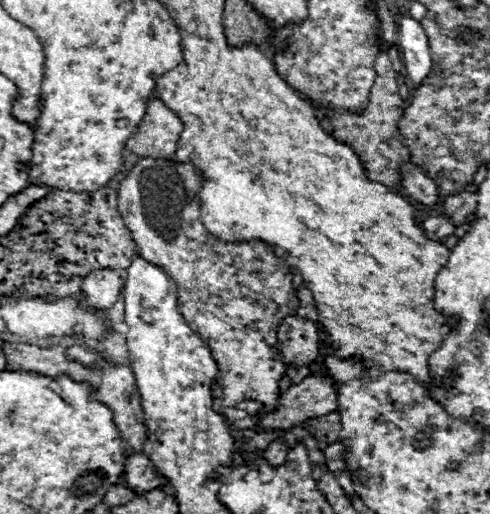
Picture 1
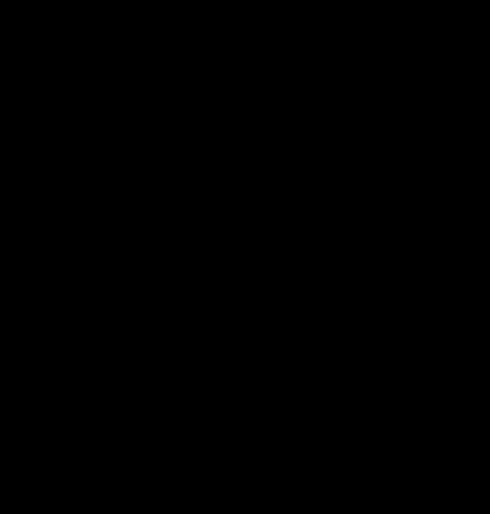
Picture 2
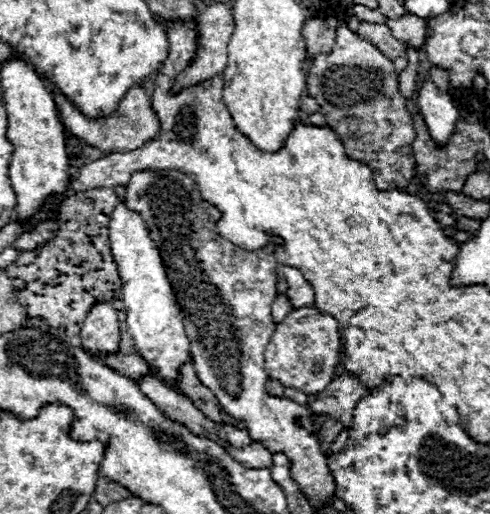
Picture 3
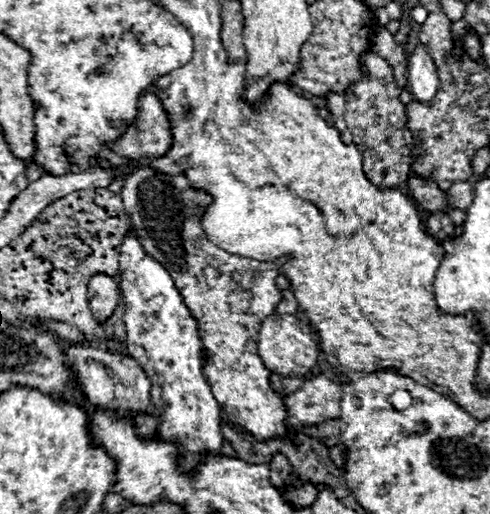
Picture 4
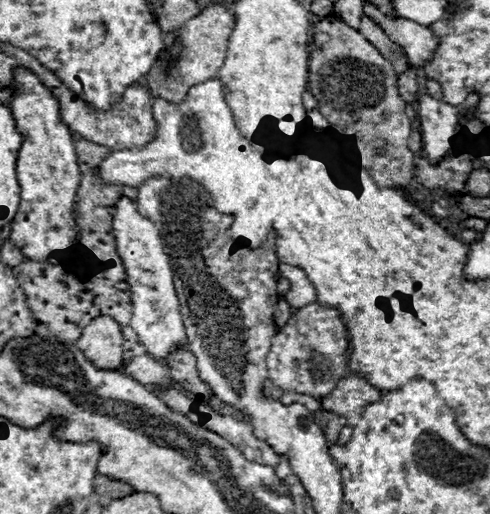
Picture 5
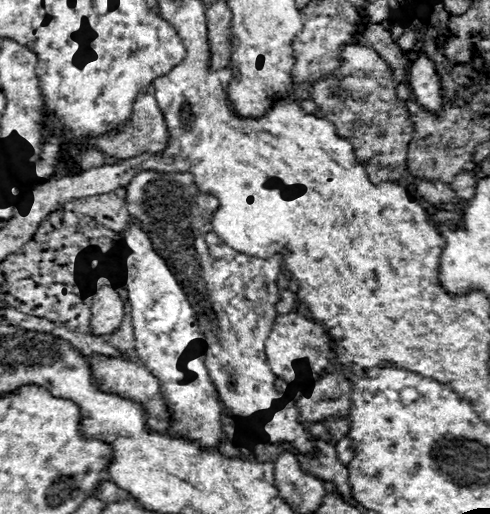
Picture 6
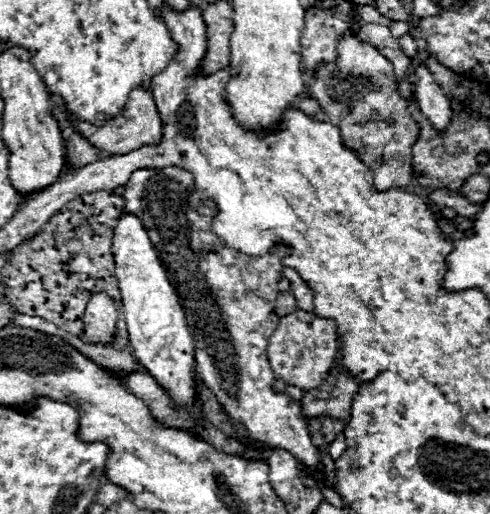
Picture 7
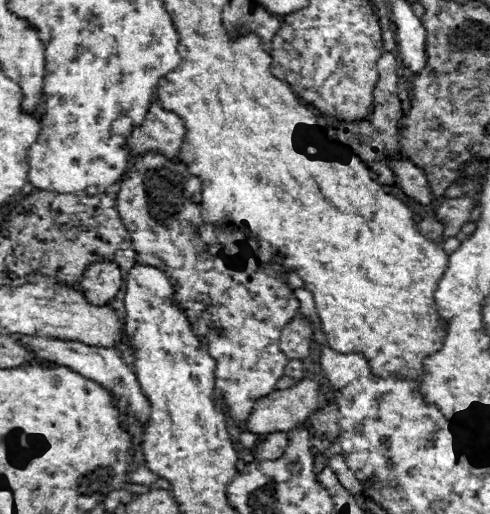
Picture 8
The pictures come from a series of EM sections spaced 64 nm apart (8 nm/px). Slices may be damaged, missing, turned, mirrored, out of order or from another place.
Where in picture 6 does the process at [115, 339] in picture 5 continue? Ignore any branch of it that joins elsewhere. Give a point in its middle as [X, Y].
[107, 308]

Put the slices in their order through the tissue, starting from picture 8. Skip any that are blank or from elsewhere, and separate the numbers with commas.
8, 1, 4, 6, 7, 3, 5

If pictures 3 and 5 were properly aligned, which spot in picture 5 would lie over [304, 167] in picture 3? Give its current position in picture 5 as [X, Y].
[305, 165]

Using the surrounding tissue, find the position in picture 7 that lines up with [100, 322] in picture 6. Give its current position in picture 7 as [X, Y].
[94, 323]

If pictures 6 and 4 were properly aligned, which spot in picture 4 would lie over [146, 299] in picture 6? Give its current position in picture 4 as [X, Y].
[138, 292]

